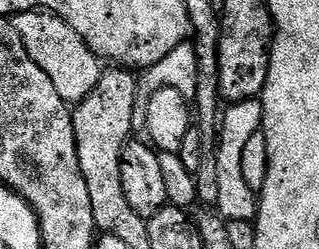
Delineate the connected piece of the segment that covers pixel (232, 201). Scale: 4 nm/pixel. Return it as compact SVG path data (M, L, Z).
M256 98L253 100L241 100L224 107L219 122L219 149L217 150L217 202L214 207L224 220L236 220L245 222L254 221L255 216L251 213L251 203L257 199L257 194L245 182L245 174L241 171L241 157L249 138L261 131L263 126L263 101Z

